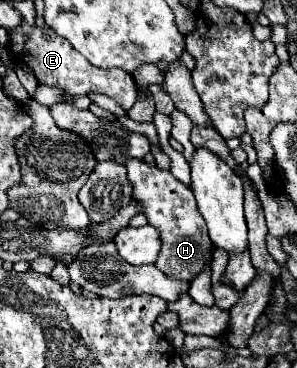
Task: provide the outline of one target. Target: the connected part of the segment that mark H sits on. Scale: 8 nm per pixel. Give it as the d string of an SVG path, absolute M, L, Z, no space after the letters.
M129 158L125 162L125 168L129 182L133 184L133 198L143 206L143 214L147 216L149 224L161 230L163 246L155 266L165 274L169 274L171 278L181 278L185 282L191 282L211 258L209 254L211 238L207 234L205 220L197 210L193 192L177 178L173 178L171 172L161 170L157 166L149 166L145 160Z

